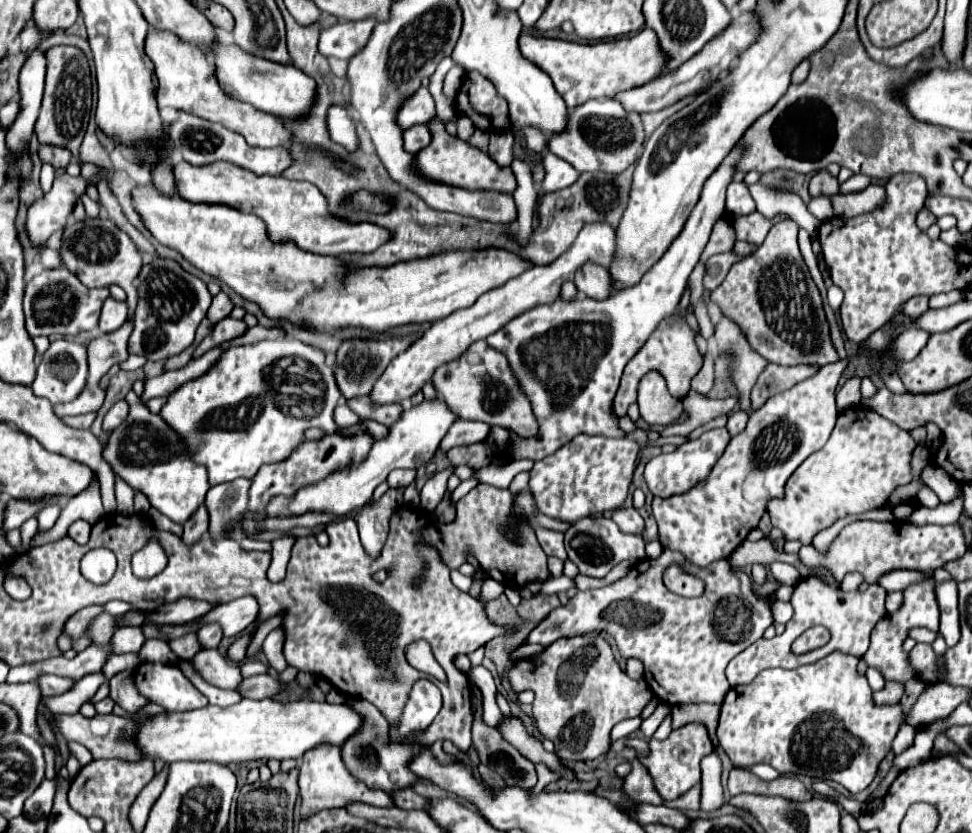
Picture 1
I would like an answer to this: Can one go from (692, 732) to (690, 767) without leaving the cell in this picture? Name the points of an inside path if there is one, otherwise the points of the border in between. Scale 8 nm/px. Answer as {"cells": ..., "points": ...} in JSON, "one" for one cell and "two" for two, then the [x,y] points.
{"cells":"one","points":[[698,748]]}

